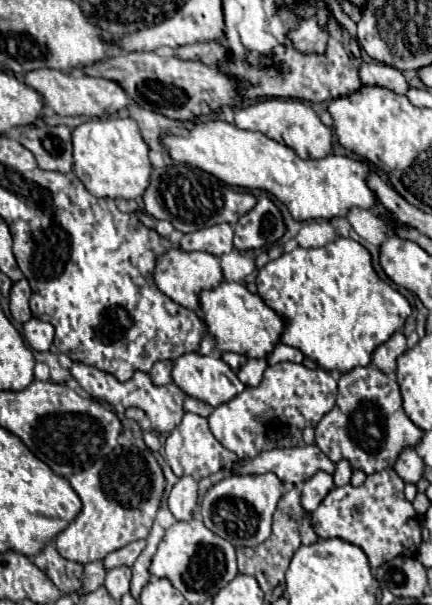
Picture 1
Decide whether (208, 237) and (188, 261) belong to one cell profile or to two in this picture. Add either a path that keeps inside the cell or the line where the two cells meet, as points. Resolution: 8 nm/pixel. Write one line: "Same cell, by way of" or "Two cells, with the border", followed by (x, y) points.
Two cells, with the border (179, 247), (181, 248), (181, 250), (184, 250), (185, 252), (209, 252), (209, 254), (213, 254), (213, 256), (220, 257)

